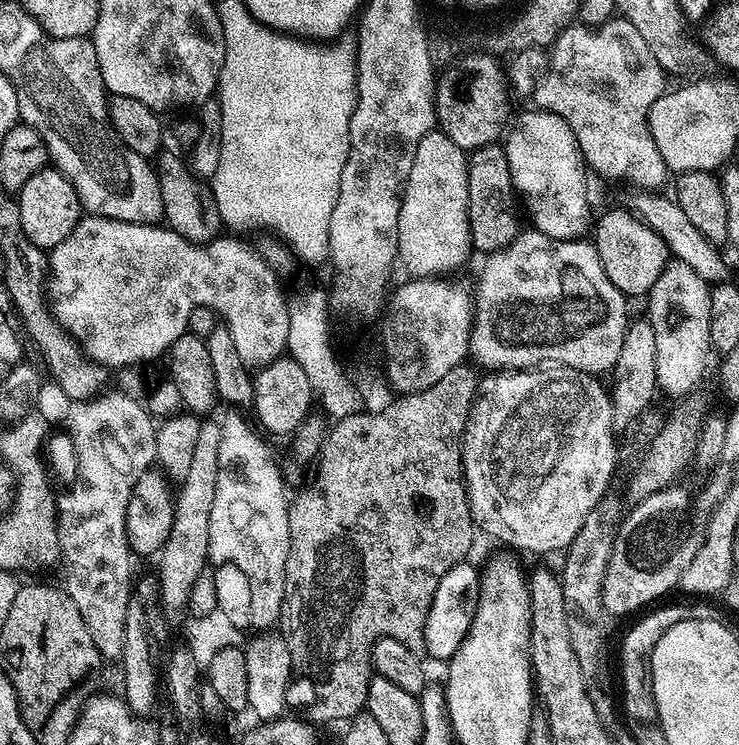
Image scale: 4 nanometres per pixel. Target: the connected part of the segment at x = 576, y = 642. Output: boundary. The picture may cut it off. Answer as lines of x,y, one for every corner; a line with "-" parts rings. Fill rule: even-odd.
609,502
586,514
586,522
582,522
582,530
574,534
568,543
564,556
564,572
559,573
562,586
562,598
566,606
566,626
570,630
570,646
574,646
574,658
578,658
578,666
582,666
584,680
588,684
590,702
594,702
594,710
598,718
606,726
612,726
618,716
618,704
603,692
604,684
600,675
604,672
604,655
608,652
608,623
610,617
600,594
606,566
610,554
614,550
618,522
613,518
614,508

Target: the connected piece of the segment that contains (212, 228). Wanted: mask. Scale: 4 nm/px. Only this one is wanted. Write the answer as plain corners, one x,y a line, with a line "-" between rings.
161,151
154,167
156,181
162,194
163,223
192,244
211,244
221,235
222,221
220,211
216,209
216,203
205,181
176,152

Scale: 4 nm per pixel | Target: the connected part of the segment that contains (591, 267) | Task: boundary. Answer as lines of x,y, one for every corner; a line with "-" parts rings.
535,230
521,231
513,240
504,248
498,249
487,257
484,269
480,272
480,281
476,284
474,291
474,311
472,313
472,333
468,338
468,351
472,357
481,364
482,367
488,368
493,373
503,372
505,370
527,370
537,366
567,366
578,370
579,372
590,372
593,374
611,373
612,367
618,362
618,354
622,354
624,345
624,335
630,323
628,316
628,304
624,293
610,282
602,262
598,258
598,250
595,243
587,239
577,238
574,240
555,240
546,234

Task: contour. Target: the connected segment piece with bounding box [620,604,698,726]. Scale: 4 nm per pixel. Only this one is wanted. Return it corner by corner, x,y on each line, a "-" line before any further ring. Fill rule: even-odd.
668,604
665,608
660,607
656,606
645,611
639,617
641,620
625,634
624,641
620,644
620,672
624,675
623,715
625,712
630,718
629,721
649,726
655,725
658,720
658,706
652,693
652,655
654,648
658,646
658,640
666,634
666,630
670,630
670,626
674,626
678,622
697,619
698,616
698,612
695,612
688,604

